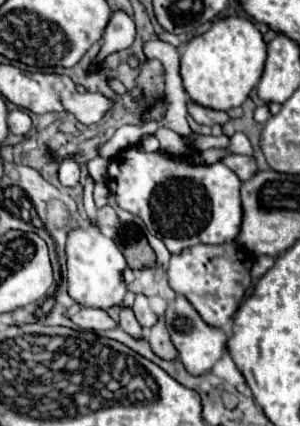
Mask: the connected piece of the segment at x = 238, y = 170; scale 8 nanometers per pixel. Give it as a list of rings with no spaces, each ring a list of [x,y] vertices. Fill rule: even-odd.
[[[230,155],[230,157],[224,159],[224,165],[230,167],[242,181],[250,179],[258,171],[254,159],[252,157],[246,157],[246,155]]]

